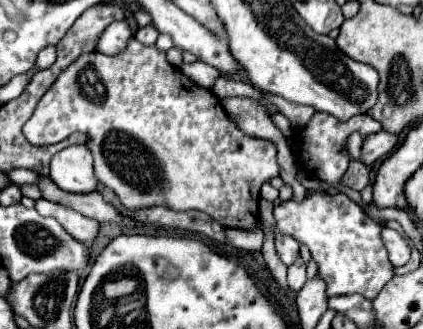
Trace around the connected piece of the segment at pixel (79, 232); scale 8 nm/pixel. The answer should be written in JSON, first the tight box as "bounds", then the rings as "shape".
{"bounds":[35,198,99,246],"shape":[[[39,198],[35,202],[35,210],[41,216],[53,216],[71,236],[75,236],[75,240],[91,246],[91,242],[95,240],[97,232],[99,232],[99,222],[91,220],[79,212],[75,212],[73,208],[67,208],[63,204],[55,204],[49,202],[45,198]]]}

